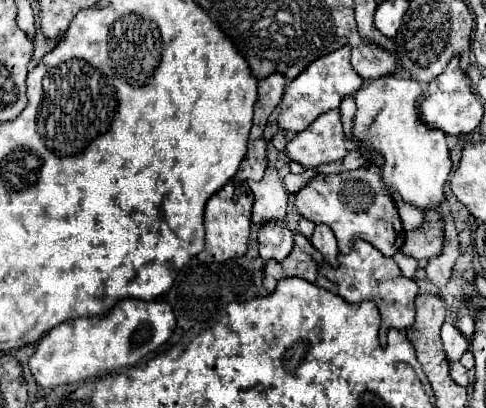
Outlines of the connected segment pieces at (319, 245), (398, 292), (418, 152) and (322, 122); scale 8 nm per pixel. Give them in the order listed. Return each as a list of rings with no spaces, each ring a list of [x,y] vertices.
[[[323,224],[315,226],[315,232],[311,236],[311,244],[325,256],[325,260],[329,264],[333,264],[333,266],[337,264],[339,250],[337,250],[337,240],[335,240],[335,234],[331,232],[331,228],[327,228]]]
[[[357,240],[355,248],[349,254],[339,254],[339,266],[327,268],[325,276],[333,282],[337,282],[339,290],[337,294],[347,302],[359,302],[359,298],[373,300],[379,306],[381,312],[381,330],[379,340],[385,344],[385,336],[389,328],[407,330],[415,322],[415,296],[417,296],[417,284],[411,278],[405,278],[401,268],[395,264],[393,258],[383,256],[379,250],[375,250],[371,244]]]
[[[383,76],[377,80],[371,80],[367,86],[359,88],[355,92],[355,102],[359,112],[355,112],[353,118],[353,128],[355,132],[363,132],[363,136],[371,136],[371,144],[375,144],[375,152],[383,154],[385,166],[381,168],[381,182],[387,188],[387,192],[391,194],[391,188],[397,190],[399,200],[397,200],[397,208],[399,202],[403,204],[411,204],[421,212],[443,212],[447,206],[447,196],[445,196],[445,180],[451,172],[451,154],[447,148],[447,140],[445,134],[439,130],[431,130],[427,128],[419,116],[417,116],[417,108],[415,102],[419,100],[419,96],[423,94],[419,82],[411,80],[411,78],[395,78],[395,76]]]
[[[329,110],[321,114],[311,128],[295,134],[285,146],[285,156],[299,162],[305,168],[315,168],[319,164],[329,164],[341,160],[347,154],[345,134],[339,120],[339,110]]]

